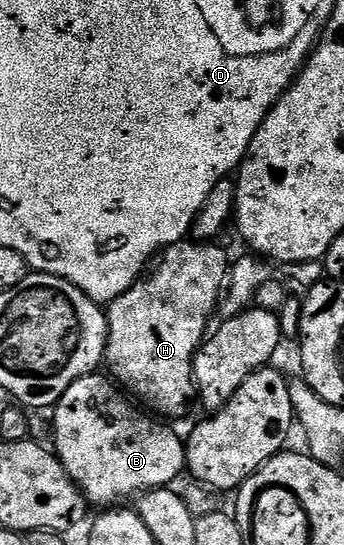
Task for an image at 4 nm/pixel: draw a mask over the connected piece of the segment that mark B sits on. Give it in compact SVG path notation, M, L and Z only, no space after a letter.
M98 375L81 376L76 382L72 382L72 386L64 390L64 394L52 409L54 415L52 448L74 485L82 491L82 495L91 505L106 504L102 506L114 506L117 505L114 504L117 500L122 500L125 496L134 498L141 493L149 492L152 488L173 485L175 483L173 480L181 472L187 471L186 446L183 437L181 435L178 437L166 425L169 423L159 422L149 411L139 407L113 379L105 380Z

